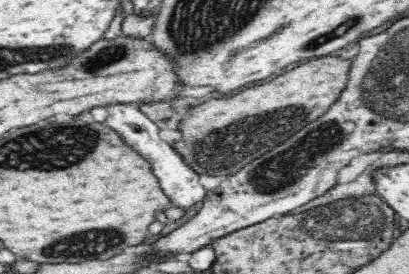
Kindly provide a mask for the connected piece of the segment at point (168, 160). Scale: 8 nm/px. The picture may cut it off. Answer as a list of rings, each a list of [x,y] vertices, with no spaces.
[[[110,103],[106,105],[108,112],[108,118],[104,122],[108,127],[112,127],[116,130],[116,133],[120,135],[134,151],[138,151],[146,161],[150,161],[152,165],[152,171],[162,187],[162,191],[170,197],[170,201],[174,203],[174,206],[184,209],[184,211],[190,211],[192,205],[200,203],[206,197],[207,191],[200,185],[198,181],[198,175],[188,167],[184,165],[184,161],[180,159],[178,153],[174,153],[174,149],[170,147],[160,135],[159,127],[150,121],[138,107],[131,103]]]

